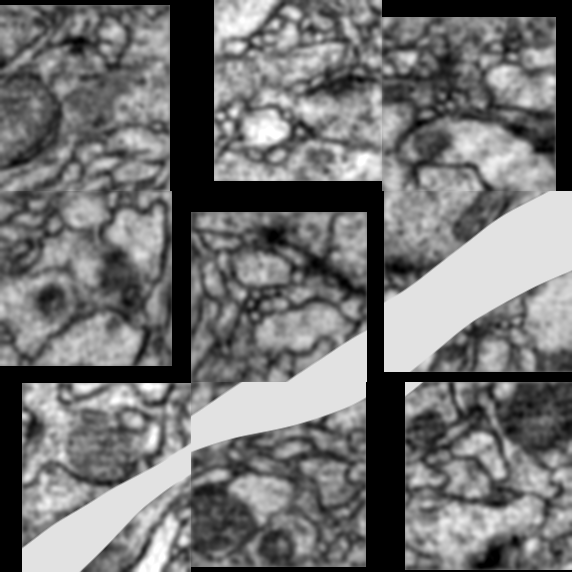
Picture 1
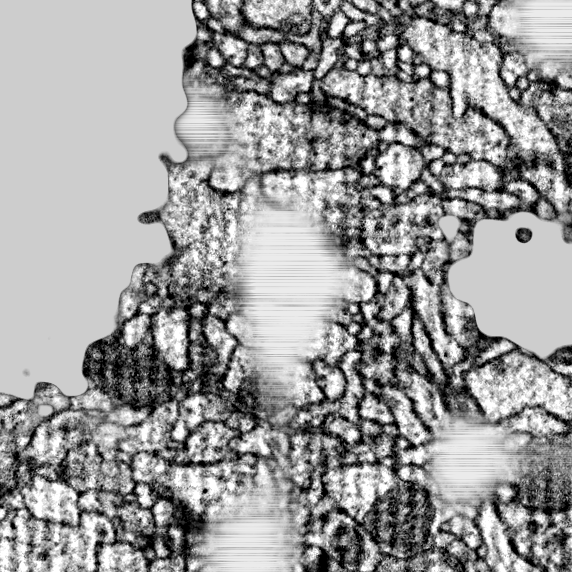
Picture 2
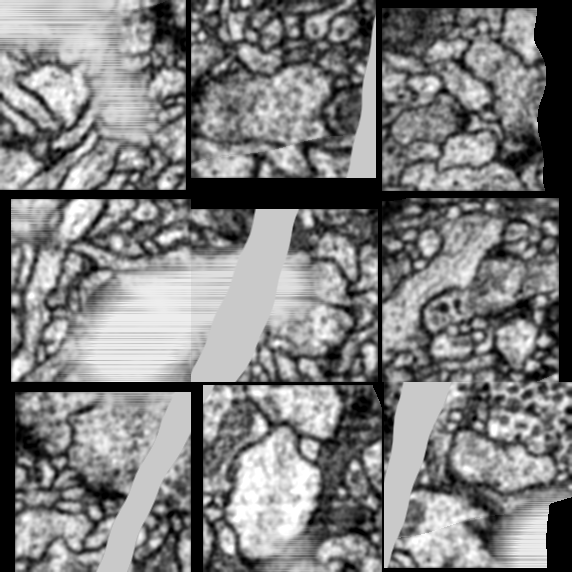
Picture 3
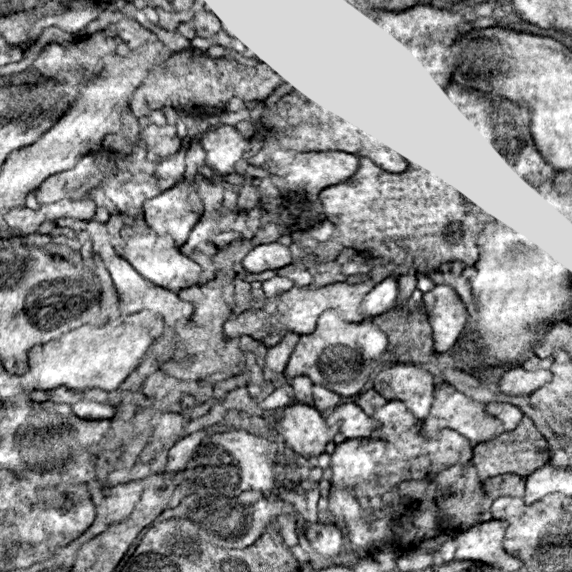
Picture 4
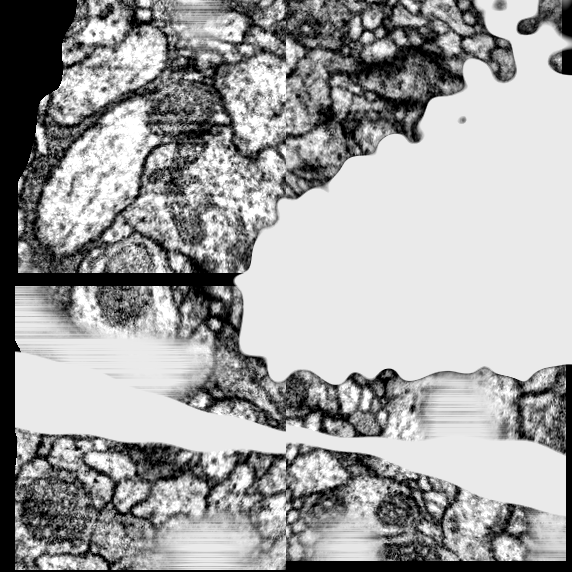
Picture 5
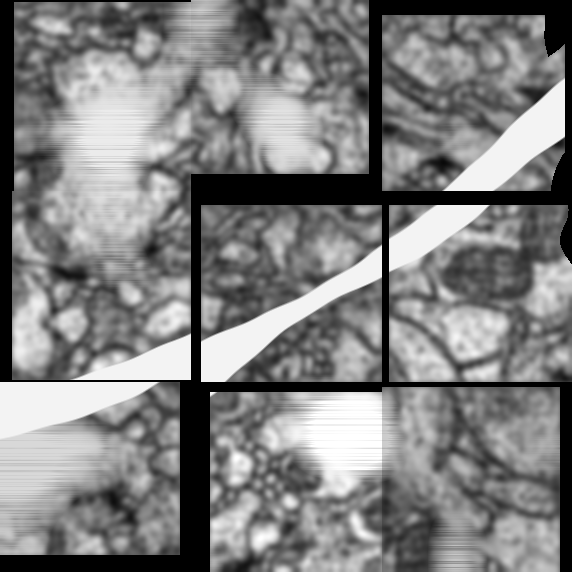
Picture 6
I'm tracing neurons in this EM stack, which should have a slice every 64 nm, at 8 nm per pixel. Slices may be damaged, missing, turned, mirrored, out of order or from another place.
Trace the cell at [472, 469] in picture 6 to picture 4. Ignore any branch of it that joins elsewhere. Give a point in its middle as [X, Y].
[116, 507]

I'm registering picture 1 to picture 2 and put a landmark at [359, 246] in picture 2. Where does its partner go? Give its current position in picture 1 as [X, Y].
[254, 230]

